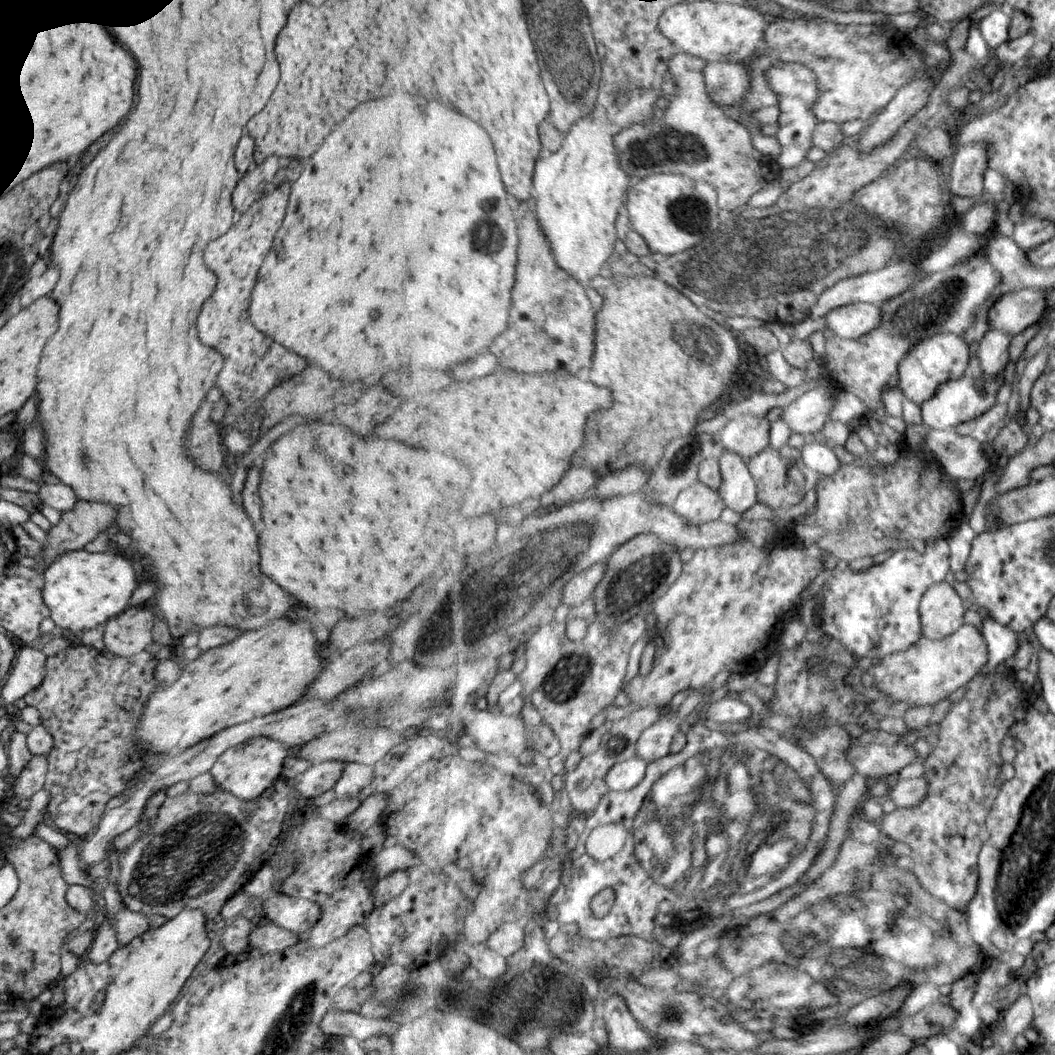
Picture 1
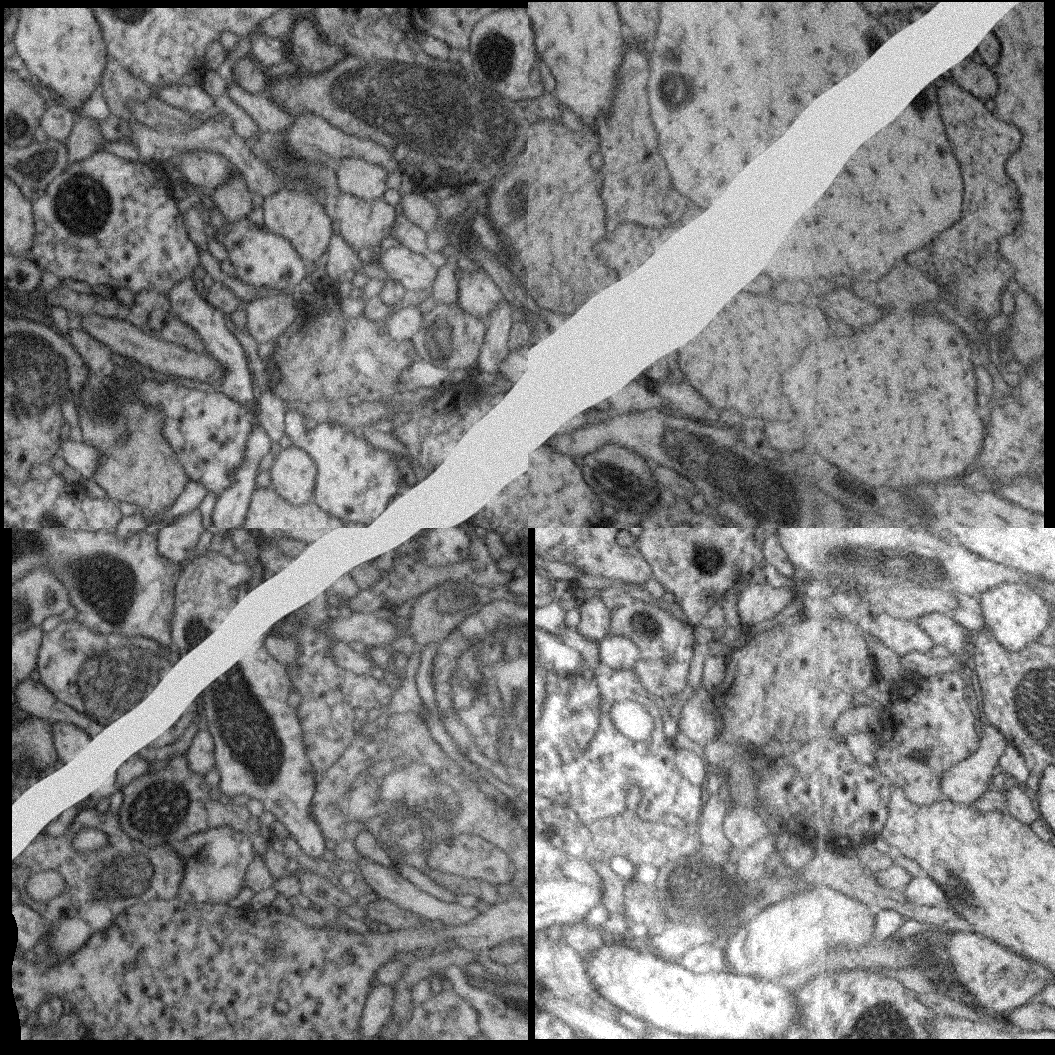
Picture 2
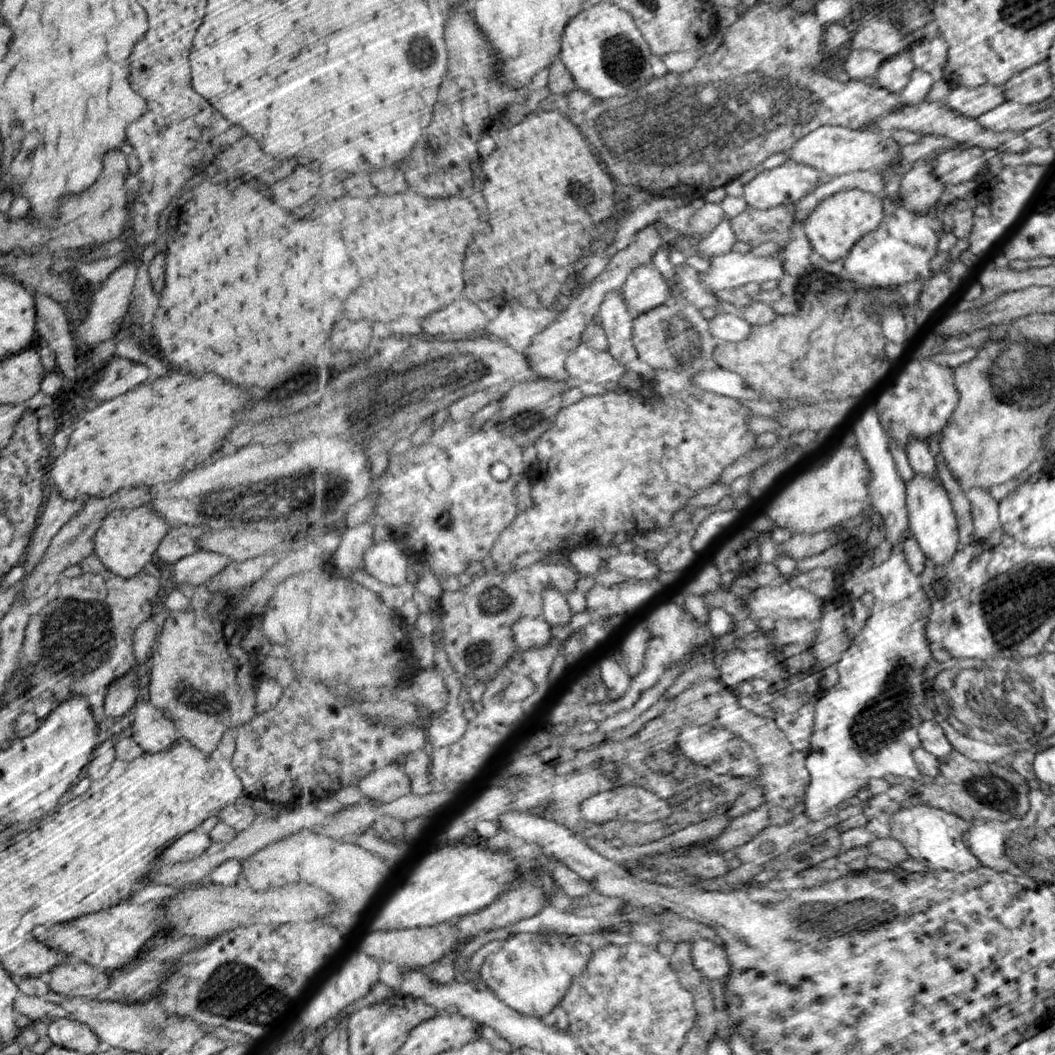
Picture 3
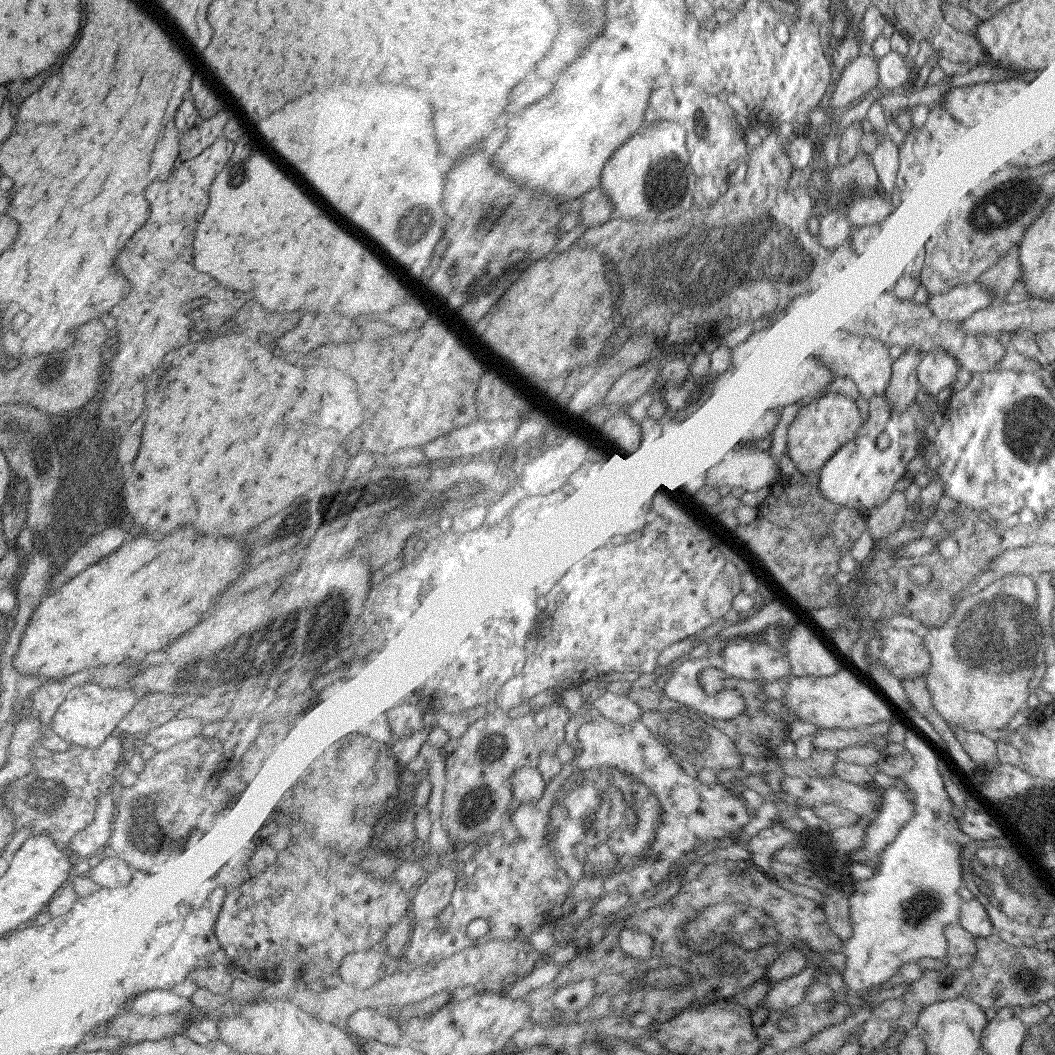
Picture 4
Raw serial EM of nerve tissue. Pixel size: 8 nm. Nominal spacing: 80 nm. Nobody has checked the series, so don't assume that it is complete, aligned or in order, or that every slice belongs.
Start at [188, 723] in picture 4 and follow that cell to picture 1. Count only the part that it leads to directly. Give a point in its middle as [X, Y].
[320, 778]

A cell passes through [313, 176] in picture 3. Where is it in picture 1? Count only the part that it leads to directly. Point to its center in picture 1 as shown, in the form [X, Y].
[378, 404]

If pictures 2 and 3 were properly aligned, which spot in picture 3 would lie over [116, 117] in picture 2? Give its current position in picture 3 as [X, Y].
[1035, 130]

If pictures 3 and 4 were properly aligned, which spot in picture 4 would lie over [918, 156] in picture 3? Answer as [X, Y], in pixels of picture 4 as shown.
[891, 367]

